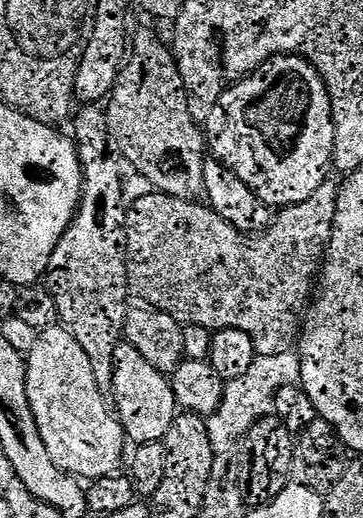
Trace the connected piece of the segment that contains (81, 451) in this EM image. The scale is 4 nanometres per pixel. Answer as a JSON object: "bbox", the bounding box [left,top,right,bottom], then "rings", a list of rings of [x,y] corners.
{"bbox":[25,324,127,480],"rings":[[[55,324],[47,327],[45,331],[42,329],[37,335],[35,348],[27,353],[25,368],[28,403],[35,416],[35,424],[39,424],[39,436],[43,436],[43,444],[47,444],[51,460],[55,460],[60,470],[78,480],[94,480],[116,475],[119,470],[117,465],[125,454],[125,446],[127,447],[125,432],[107,401],[107,395],[95,382],[94,369],[87,360],[87,354],[67,327]]]}

